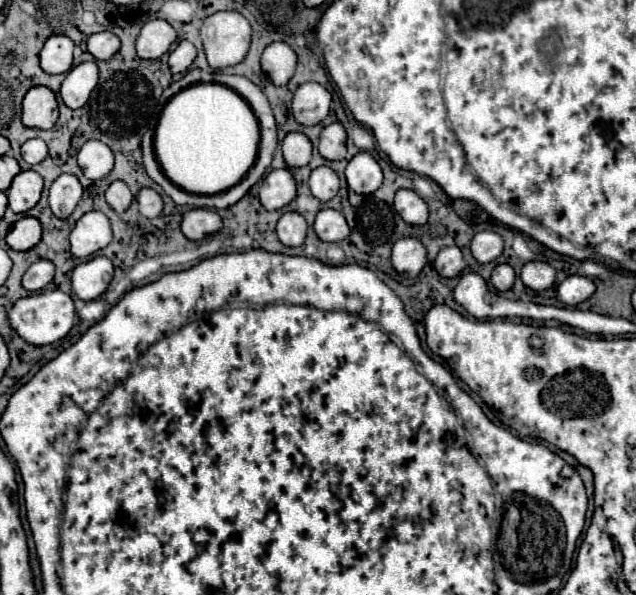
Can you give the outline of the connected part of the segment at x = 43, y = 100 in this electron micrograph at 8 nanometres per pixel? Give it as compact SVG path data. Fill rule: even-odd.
M31 87L23 97L21 121L25 127L51 129L57 121L57 99L49 87Z

